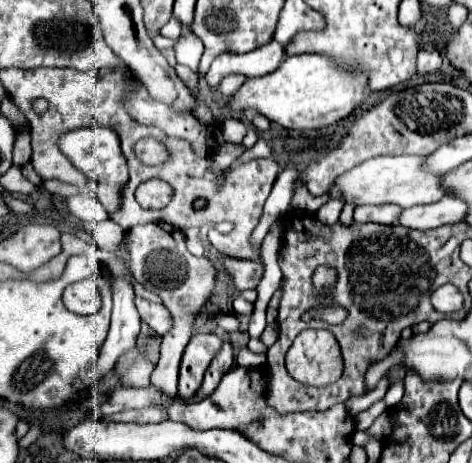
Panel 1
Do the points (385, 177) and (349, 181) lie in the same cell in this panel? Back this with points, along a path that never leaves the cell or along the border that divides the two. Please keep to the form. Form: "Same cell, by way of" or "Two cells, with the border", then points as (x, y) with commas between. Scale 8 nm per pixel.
Same cell, by way of (367, 181)

